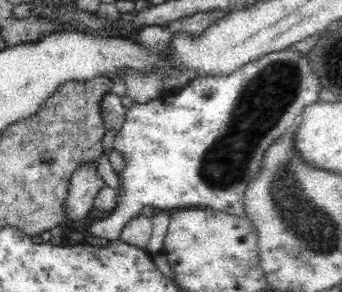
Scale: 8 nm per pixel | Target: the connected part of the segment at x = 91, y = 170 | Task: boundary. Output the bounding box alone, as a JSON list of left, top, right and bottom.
[65,161,105,220]

